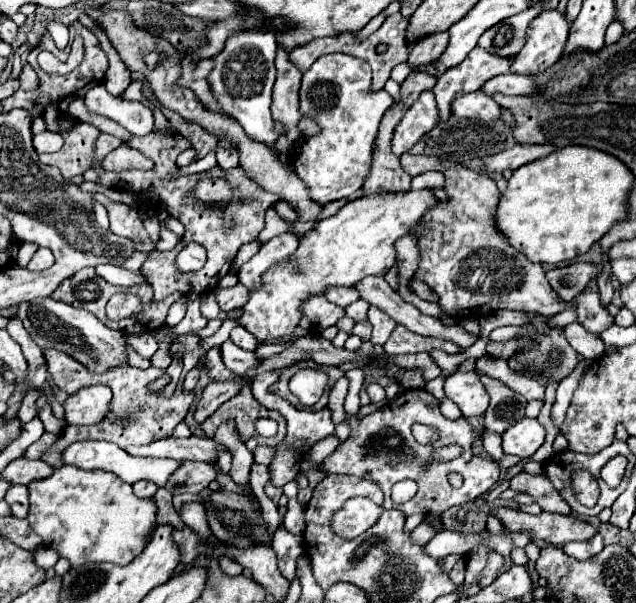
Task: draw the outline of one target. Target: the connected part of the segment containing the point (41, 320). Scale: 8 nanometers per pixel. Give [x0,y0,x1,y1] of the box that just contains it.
[17,298,127,370]

